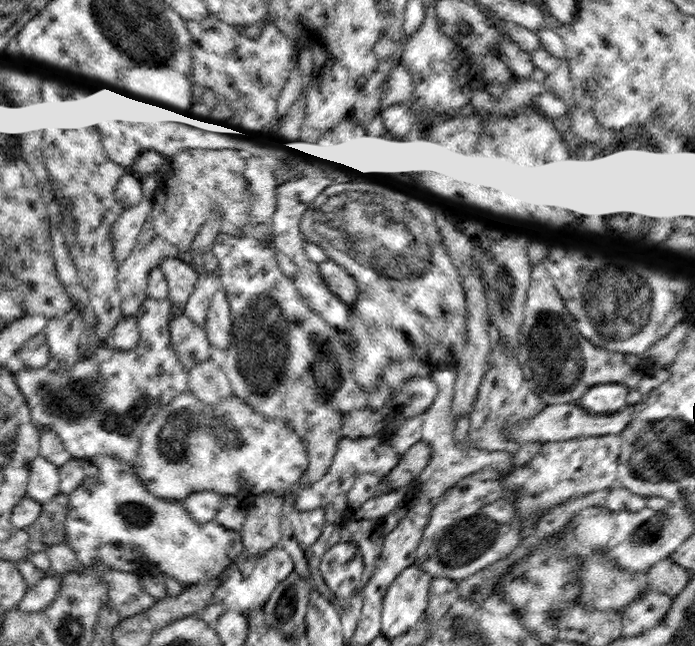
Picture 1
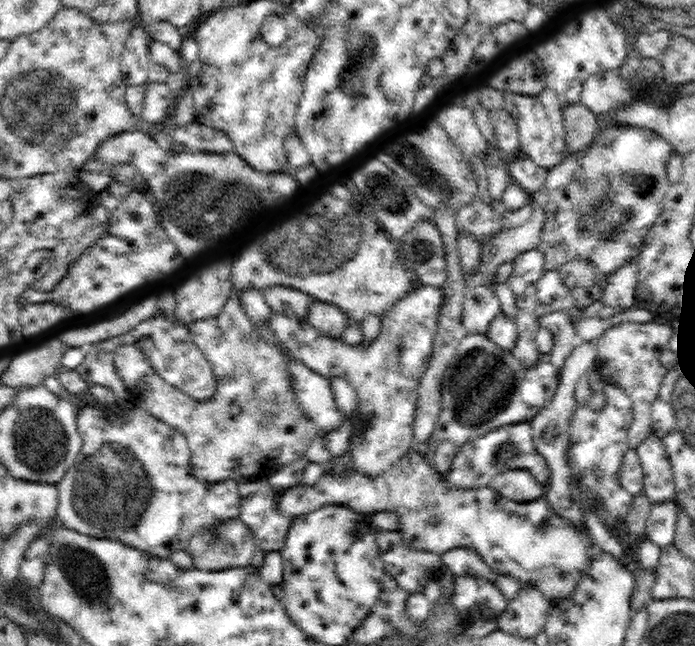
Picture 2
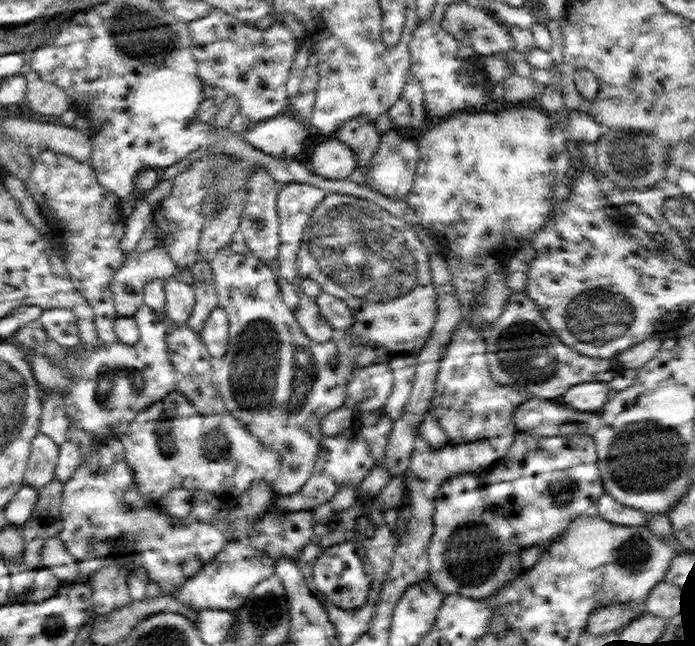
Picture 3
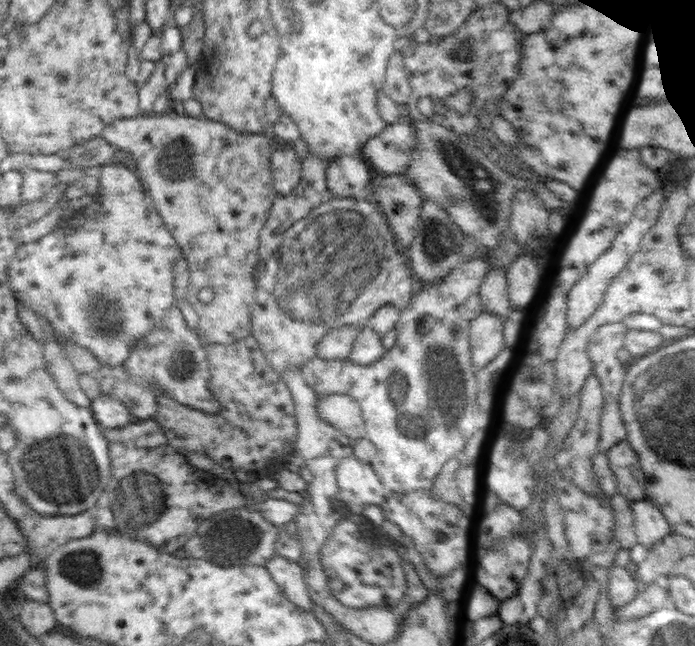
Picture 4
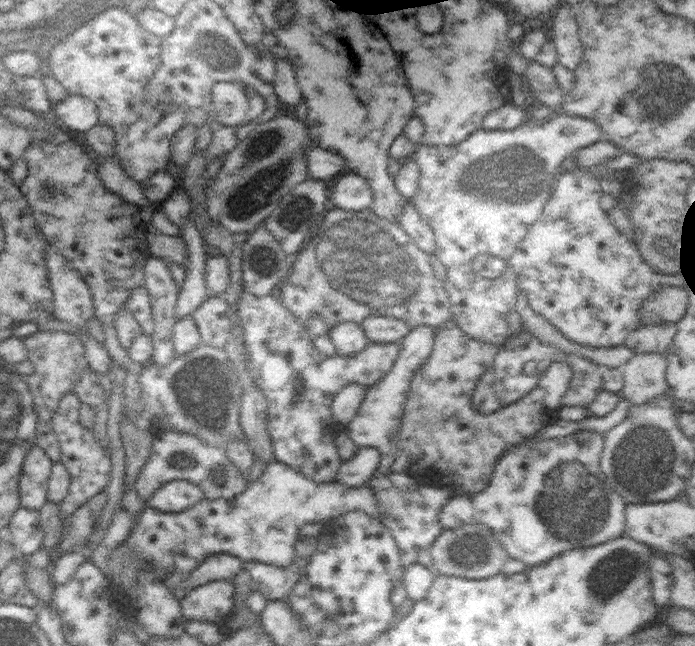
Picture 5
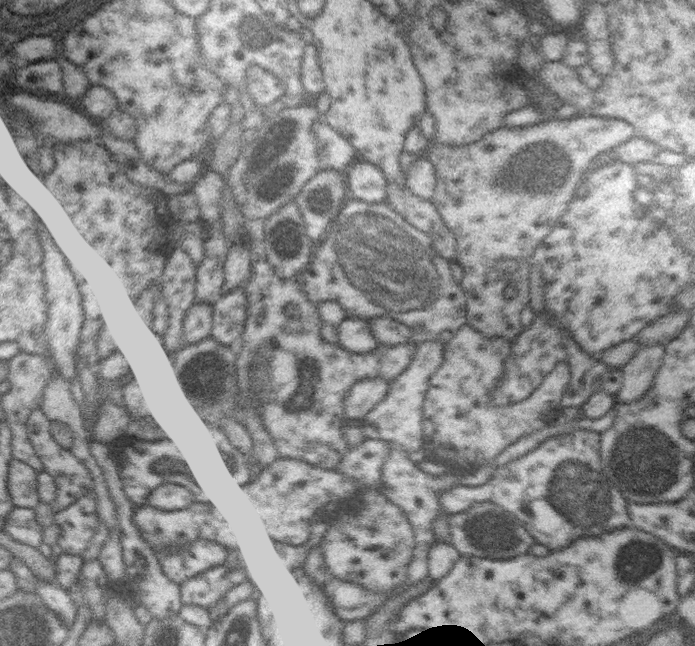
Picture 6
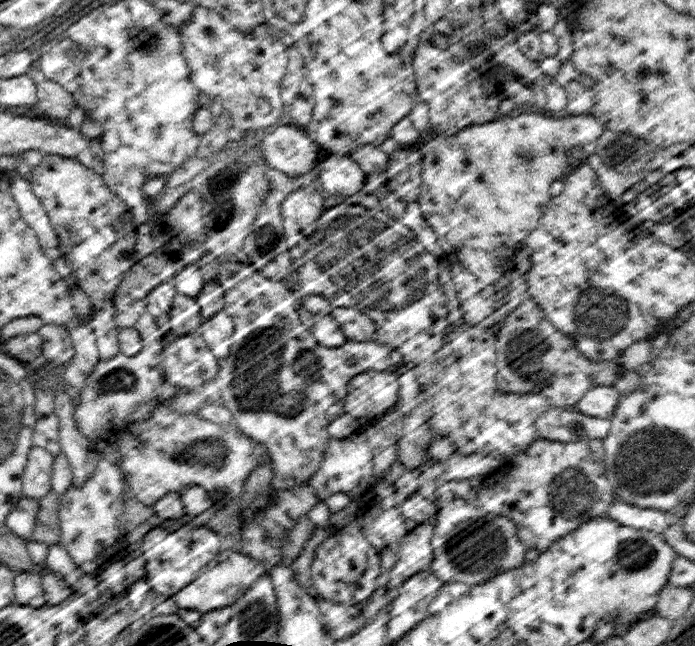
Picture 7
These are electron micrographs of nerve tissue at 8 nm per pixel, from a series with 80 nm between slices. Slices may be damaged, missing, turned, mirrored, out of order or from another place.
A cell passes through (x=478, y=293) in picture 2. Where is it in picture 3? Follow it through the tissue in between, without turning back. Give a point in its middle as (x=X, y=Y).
(x=215, y=334)

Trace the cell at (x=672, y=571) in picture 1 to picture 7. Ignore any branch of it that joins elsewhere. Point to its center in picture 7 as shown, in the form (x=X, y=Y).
(x=673, y=602)

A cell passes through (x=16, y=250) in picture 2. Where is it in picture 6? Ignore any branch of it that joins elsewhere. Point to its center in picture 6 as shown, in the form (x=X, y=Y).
(x=694, y=183)

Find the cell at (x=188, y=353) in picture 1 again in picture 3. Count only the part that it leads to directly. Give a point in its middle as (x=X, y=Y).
(x=189, y=353)

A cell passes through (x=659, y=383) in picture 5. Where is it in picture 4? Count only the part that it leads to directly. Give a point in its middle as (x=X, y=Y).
(x=57, y=364)

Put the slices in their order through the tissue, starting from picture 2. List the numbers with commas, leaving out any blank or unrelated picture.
2, 5, 6, 4, 7, 3, 1

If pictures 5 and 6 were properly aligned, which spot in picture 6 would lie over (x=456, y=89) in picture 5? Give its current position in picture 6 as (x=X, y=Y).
(x=465, y=89)

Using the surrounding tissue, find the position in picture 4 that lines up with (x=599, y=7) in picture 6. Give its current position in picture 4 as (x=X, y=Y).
(x=134, y=7)

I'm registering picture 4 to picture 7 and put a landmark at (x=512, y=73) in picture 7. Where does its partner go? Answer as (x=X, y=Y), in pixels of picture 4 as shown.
(x=185, y=69)

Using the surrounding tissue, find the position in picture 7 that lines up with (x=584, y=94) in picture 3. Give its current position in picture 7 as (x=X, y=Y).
(x=589, y=96)

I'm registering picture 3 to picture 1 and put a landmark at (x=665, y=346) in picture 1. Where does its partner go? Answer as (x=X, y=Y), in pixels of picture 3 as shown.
(x=645, y=353)

